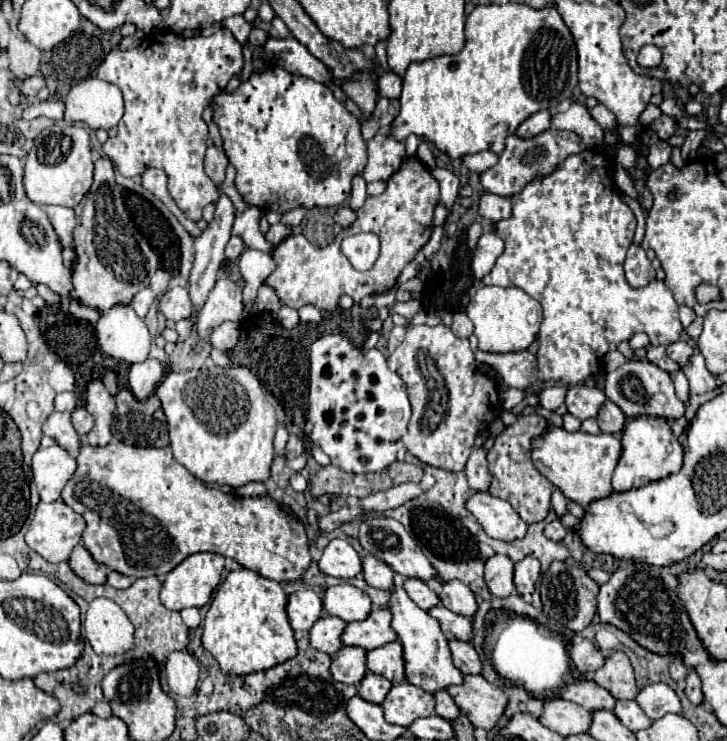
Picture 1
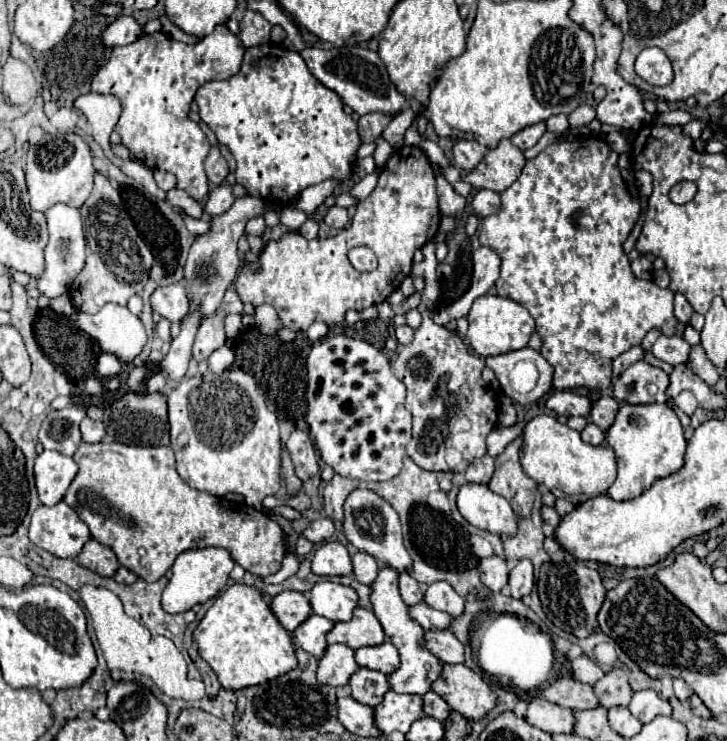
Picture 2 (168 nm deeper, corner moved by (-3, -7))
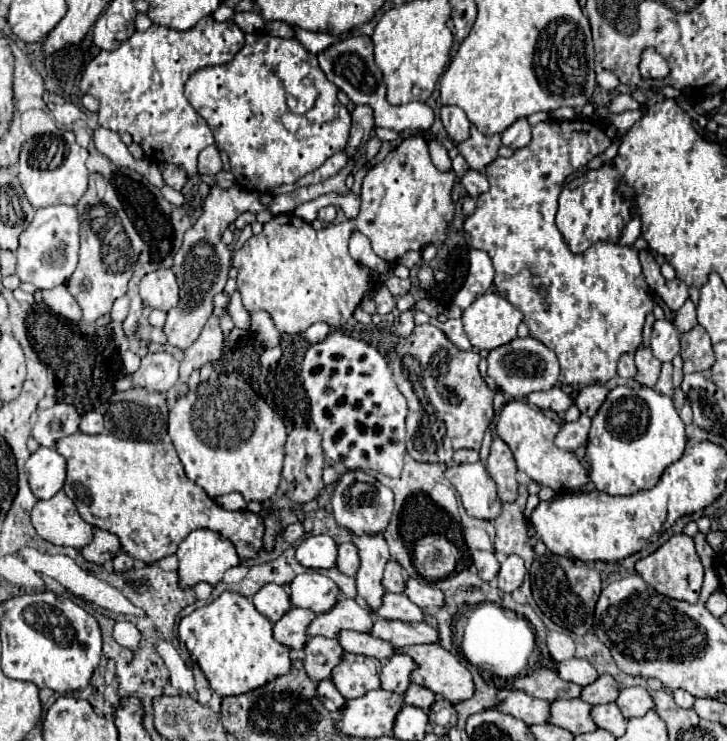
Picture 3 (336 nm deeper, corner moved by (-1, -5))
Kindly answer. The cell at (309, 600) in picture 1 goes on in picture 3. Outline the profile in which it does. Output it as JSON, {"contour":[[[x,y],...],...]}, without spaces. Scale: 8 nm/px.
{"contour":[[[269,583],[263,589],[259,589],[253,597],[253,605],[259,613],[263,613],[271,623],[277,623],[285,613],[291,611],[291,599],[285,587]]]}

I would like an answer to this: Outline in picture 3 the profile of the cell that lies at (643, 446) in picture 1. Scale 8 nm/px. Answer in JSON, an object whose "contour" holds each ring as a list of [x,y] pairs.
{"contour":[[[615,387],[593,417],[587,441],[589,477],[599,491],[609,495],[633,495],[651,489],[661,473],[681,459],[685,445],[685,425],[671,397],[647,387]]]}

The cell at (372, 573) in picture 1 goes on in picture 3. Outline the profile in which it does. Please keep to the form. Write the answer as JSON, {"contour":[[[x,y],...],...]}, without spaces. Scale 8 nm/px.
{"contour":[[[343,543],[339,545],[339,557],[337,557],[337,569],[343,571],[349,577],[355,577],[359,571],[361,559],[359,559],[359,551],[353,543]]]}

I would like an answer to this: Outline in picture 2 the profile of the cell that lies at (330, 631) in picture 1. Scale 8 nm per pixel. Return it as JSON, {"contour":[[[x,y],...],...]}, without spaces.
{"contour":[[[311,615],[307,617],[307,621],[303,621],[303,625],[299,625],[291,637],[293,637],[293,643],[307,651],[309,655],[313,657],[321,657],[327,649],[327,641],[325,641],[325,633],[333,627],[333,621],[327,621],[325,617],[319,617],[319,615]]]}

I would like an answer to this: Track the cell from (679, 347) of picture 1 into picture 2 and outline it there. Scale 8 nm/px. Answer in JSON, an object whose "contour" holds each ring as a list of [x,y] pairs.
{"contour":[[[659,335],[659,339],[655,341],[651,353],[655,357],[659,357],[661,361],[665,363],[671,363],[671,365],[679,365],[679,363],[685,363],[687,357],[689,357],[689,351],[691,351],[691,345],[683,339],[683,337],[677,337],[677,335]]]}

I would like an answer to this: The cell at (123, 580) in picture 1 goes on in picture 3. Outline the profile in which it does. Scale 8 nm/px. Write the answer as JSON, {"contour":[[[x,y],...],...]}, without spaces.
{"contour":[[[119,553],[115,559],[113,559],[113,567],[115,567],[115,573],[125,573],[125,571],[131,571],[133,569],[133,559],[125,553]]]}

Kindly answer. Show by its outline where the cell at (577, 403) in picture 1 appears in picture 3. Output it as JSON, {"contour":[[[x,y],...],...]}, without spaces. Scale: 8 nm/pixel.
{"contour":[[[553,387],[549,391],[533,393],[527,399],[529,399],[529,403],[537,405],[539,409],[551,409],[555,413],[565,413],[573,405],[573,399],[567,393],[563,393],[561,387]]]}

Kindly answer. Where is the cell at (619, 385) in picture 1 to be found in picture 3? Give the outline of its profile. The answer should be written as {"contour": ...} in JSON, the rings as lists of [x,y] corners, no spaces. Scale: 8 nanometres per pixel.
{"contour":[[[637,349],[635,365],[637,365],[635,381],[643,387],[649,387],[649,389],[655,387],[659,373],[661,373],[661,361],[649,349]]]}

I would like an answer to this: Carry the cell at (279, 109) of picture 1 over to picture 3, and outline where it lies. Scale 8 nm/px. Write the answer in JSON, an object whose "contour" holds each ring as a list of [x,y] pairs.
{"contour":[[[267,33],[245,35],[245,45],[231,63],[199,69],[185,83],[185,97],[211,127],[217,147],[227,151],[235,181],[249,191],[267,191],[283,183],[295,183],[345,149],[351,115],[337,101],[337,91],[319,69],[317,57],[303,49],[297,39],[281,39]]]}

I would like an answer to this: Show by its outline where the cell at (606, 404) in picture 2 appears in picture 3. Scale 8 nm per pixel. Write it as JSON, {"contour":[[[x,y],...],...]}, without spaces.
{"contour":[[[599,383],[589,385],[589,387],[583,387],[579,391],[577,399],[575,399],[575,405],[579,407],[579,411],[583,415],[595,417],[597,411],[599,411],[599,407],[601,407],[601,403],[607,399],[607,393],[609,393],[609,389],[605,385],[599,385]]]}

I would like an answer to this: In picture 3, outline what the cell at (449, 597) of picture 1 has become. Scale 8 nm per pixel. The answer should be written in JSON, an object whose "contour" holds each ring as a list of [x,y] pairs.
{"contour":[[[421,577],[409,579],[407,587],[405,587],[405,595],[419,607],[427,609],[427,607],[443,607],[445,605],[445,595],[443,591],[439,591],[437,587],[431,587],[431,583],[427,583]]]}

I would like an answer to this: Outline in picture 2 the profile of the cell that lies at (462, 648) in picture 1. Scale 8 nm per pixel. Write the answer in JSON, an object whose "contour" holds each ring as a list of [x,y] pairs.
{"contour":[[[447,629],[425,631],[425,647],[443,663],[463,663],[463,645]]]}

